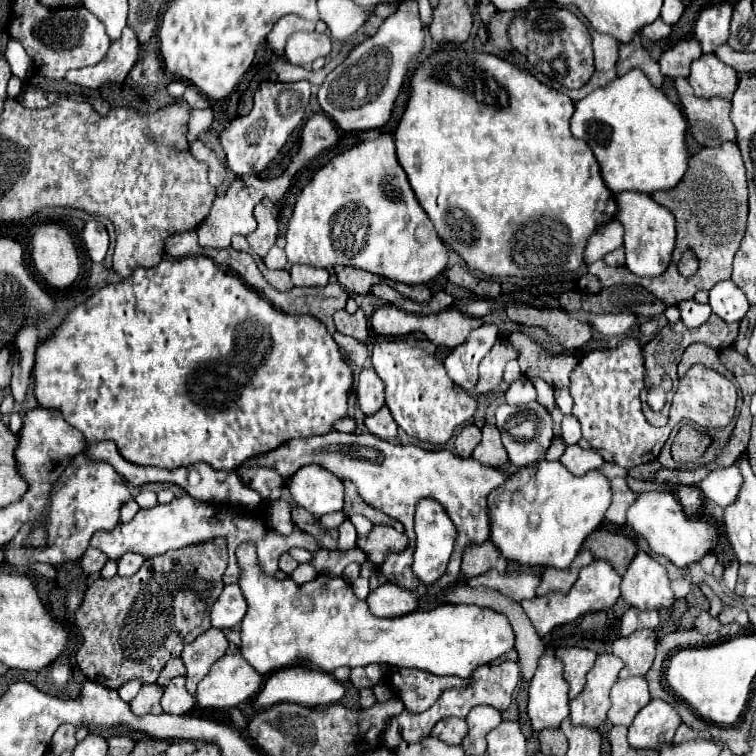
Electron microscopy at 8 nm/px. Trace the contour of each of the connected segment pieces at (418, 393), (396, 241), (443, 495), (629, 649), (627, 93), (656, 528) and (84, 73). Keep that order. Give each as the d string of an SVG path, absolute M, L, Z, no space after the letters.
M407 341L375 343L371 349L371 363L385 383L385 405L409 437L443 445L451 439L457 427L465 425L473 417L477 409L475 397L459 389L447 377L443 361Z
M381 133L377 139L369 139L333 157L313 175L313 179L297 197L285 239L285 253L291 263L303 263L323 269L331 269L335 265L353 265L407 285L427 283L437 277L447 265L447 249L437 237L431 219L419 205L409 185L407 173L399 165L395 141L389 133Z
M327 433L319 437L307 437L307 439L295 439L289 443L283 443L275 451L269 451L267 455L261 455L257 459L251 459L247 467L271 467L275 469L283 479L289 479L295 471L299 471L305 465L323 465L323 469L331 471L341 481L351 481L357 487L359 497L373 509L383 511L385 515L397 519L405 527L405 535L415 541L413 531L413 513L415 513L415 501L421 497L433 497L437 499L445 511L449 513L451 521L457 527L457 543L455 551L451 555L451 561L447 565L445 575L439 579L439 583L431 587L417 585L413 573L411 573L411 557L413 547L411 543L403 551L387 553L385 561L377 567L377 573L387 577L387 583L399 585L409 589L417 595L417 599L427 597L429 601L437 603L437 597L443 589L449 589L457 585L461 575L461 557L469 545L479 545L487 541L489 535L489 519L487 519L487 495L497 489L505 479L507 473L481 465L475 459L463 459L453 455L447 449L441 451L427 451L413 443L409 445L393 445L389 441L383 441L375 435L349 435L349 433Z
M639 629L629 637L619 637L613 643L613 655L623 661L623 669L619 671L619 679L627 677L643 677L653 659L655 659L657 637L651 629Z
M631 69L629 75L617 77L607 83L607 87L595 89L577 101L571 117L571 133L587 141L599 161L601 177L613 193L653 193L675 187L689 159L685 129L687 123L681 109L673 105L663 91L653 87L639 69Z
M671 491L639 493L635 503L631 503L631 507L627 509L627 525L637 535L647 539L649 547L657 555L667 557L677 567L685 567L693 561L699 561L703 555L707 555L715 547L717 535L719 535L719 527L713 521L687 519Z
M125 27L121 39L113 41L105 59L93 67L73 69L65 75L69 83L97 89L105 83L123 83L139 55L139 43L133 29Z

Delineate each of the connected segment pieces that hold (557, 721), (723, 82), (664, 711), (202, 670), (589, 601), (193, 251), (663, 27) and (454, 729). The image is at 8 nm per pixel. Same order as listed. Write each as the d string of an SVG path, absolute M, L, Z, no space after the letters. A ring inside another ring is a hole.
M547 649L529 685L527 715L535 731L559 727L569 717L567 691L569 685L563 679L563 665L555 659L555 653Z
M713 53L701 55L691 63L691 75L687 77L697 97L725 97L731 99L731 95L737 89L737 73L727 67L723 61L719 61Z
M651 699L633 719L629 727L629 743L635 749L661 749L661 739L665 743L673 739L681 717L677 711L663 699Z
M209 629L183 649L181 661L187 669L187 691L191 695L195 693L197 683L207 675L211 663L215 663L217 659L221 659L225 655L227 645L229 643L227 643L223 631Z
M593 561L591 565L581 569L575 585L571 587L571 591L567 595L551 593L547 597L535 597L531 601L523 601L523 609L525 609L527 617L531 619L531 623L535 625L537 633L543 637L555 625L571 623L571 621L575 621L587 613L593 613L593 611L609 609L619 599L619 583L621 583L621 577L613 571L613 567L607 561Z
M195 229L183 231L183 233L173 233L165 241L165 253L169 257L187 257L187 255L199 255L203 249L197 245L197 233Z
M659 17L657 21L653 21L651 25L647 25L647 27L643 27L641 29L641 35L645 35L647 39L651 39L651 41L659 41L659 39L663 39L663 37L667 37L671 33L671 25L667 25L667 23L663 23L663 19Z
M447 717L439 723L435 723L435 727L431 729L431 737L449 743L449 745L461 745L463 737L467 735L467 723L465 719L455 719L455 717Z

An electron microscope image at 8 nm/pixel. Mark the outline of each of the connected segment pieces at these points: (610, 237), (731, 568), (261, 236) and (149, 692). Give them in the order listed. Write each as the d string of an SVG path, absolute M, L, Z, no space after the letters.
M611 221L599 227L599 231L595 231L593 237L589 239L585 249L585 261L593 263L605 257L607 253L619 249L621 245L623 245L623 225L619 221Z
M731 561L731 563L725 567L723 579L725 579L725 587L727 587L729 591L733 591L733 587L735 587L735 581L737 581L737 567L739 567L739 561Z
M257 205L255 211L253 211L255 219L257 219L257 229L247 235L247 241L249 245L253 247L253 251L259 255L259 257L265 257L269 253L269 249L275 245L277 241L277 233L279 233L279 227L277 227L277 219L275 215L263 207L263 205Z
M143 685L139 695L129 703L131 711L135 715L145 715L145 713L161 713L159 699L163 695L163 689L159 685Z

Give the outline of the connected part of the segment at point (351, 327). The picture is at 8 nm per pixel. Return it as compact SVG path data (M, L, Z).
M339 309L333 317L335 317L335 327L339 333L355 337L357 341L365 341L369 337L369 323L363 309L357 309L357 313L353 315L349 315L345 309Z

